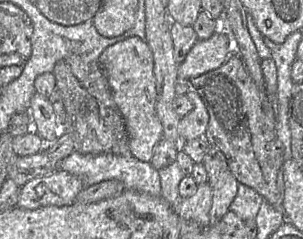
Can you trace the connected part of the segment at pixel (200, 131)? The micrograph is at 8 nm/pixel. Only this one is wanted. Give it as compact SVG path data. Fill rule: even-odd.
M187 80L186 85L188 87L186 95L193 102L194 109L180 118L178 131L181 141L204 137L209 122L209 114L201 97L193 90L193 86L189 80Z

